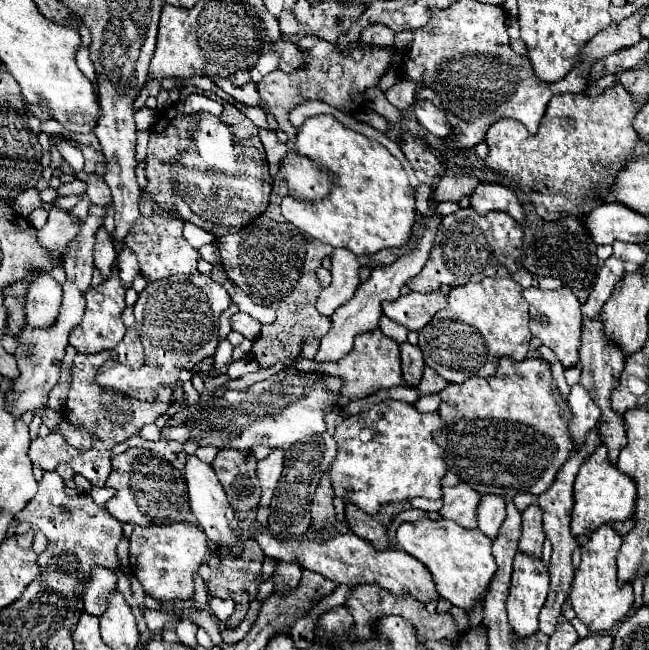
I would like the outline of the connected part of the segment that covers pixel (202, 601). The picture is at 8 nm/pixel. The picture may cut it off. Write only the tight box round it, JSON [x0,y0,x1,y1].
[174,574,208,608]

